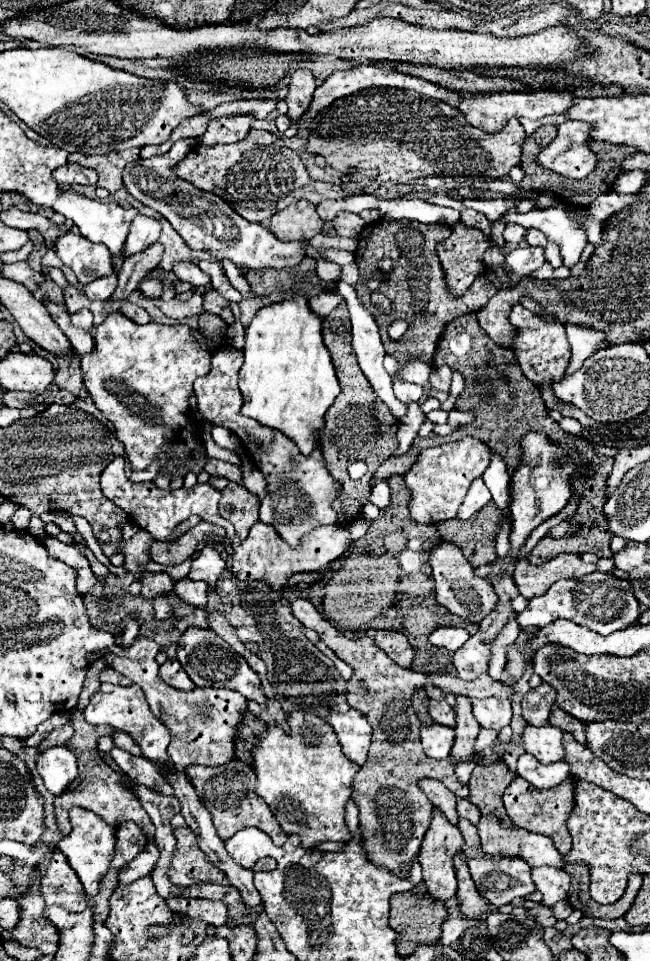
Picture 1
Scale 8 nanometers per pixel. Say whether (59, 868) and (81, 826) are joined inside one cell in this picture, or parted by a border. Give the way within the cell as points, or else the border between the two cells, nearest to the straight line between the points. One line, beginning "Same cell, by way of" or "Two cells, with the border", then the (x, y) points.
Two cells, with the border (57, 849), (66, 856), (70, 866), (77, 872), (78, 878), (81, 880), (85, 891), (87, 891), (87, 903)

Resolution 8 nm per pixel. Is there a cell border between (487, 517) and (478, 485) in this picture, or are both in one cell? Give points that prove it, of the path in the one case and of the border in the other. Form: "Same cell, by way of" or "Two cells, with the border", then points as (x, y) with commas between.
Two cells, with the border (457, 519), (468, 520), (468, 518), (471, 518), (476, 512), (482, 510), (486, 504), (492, 501)

